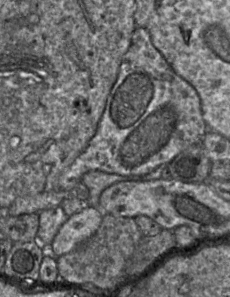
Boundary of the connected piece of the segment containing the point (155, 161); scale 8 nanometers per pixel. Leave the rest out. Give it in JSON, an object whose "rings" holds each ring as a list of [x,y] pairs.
{"rings":[[[136,27],[129,48],[122,58],[119,66],[117,79],[109,93],[103,115],[99,121],[97,131],[93,138],[90,140],[87,148],[75,159],[71,166],[59,177],[58,189],[63,191],[71,191],[76,184],[78,184],[82,176],[91,170],[100,170],[106,173],[119,174],[119,175],[146,175],[154,171],[161,165],[168,165],[179,153],[187,149],[189,146],[201,143],[208,127],[203,119],[201,110],[200,97],[195,88],[174,72],[163,55],[154,47],[149,32],[142,27]]]}

